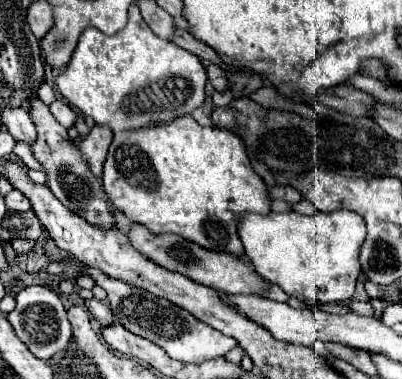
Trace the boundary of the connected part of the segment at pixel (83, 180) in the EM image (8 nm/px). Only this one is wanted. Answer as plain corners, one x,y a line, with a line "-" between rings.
30,100
28,102
28,114
32,122
36,124
38,138
32,145
32,152
35,158
48,170
48,186
52,194
72,212
76,212
80,218
90,222
92,226
100,228
114,228
114,218
108,210
108,198
102,190
100,180
94,178
90,172
86,160
78,152
78,146
74,146
66,134
66,128
62,128
56,118
52,118
48,106
40,100

